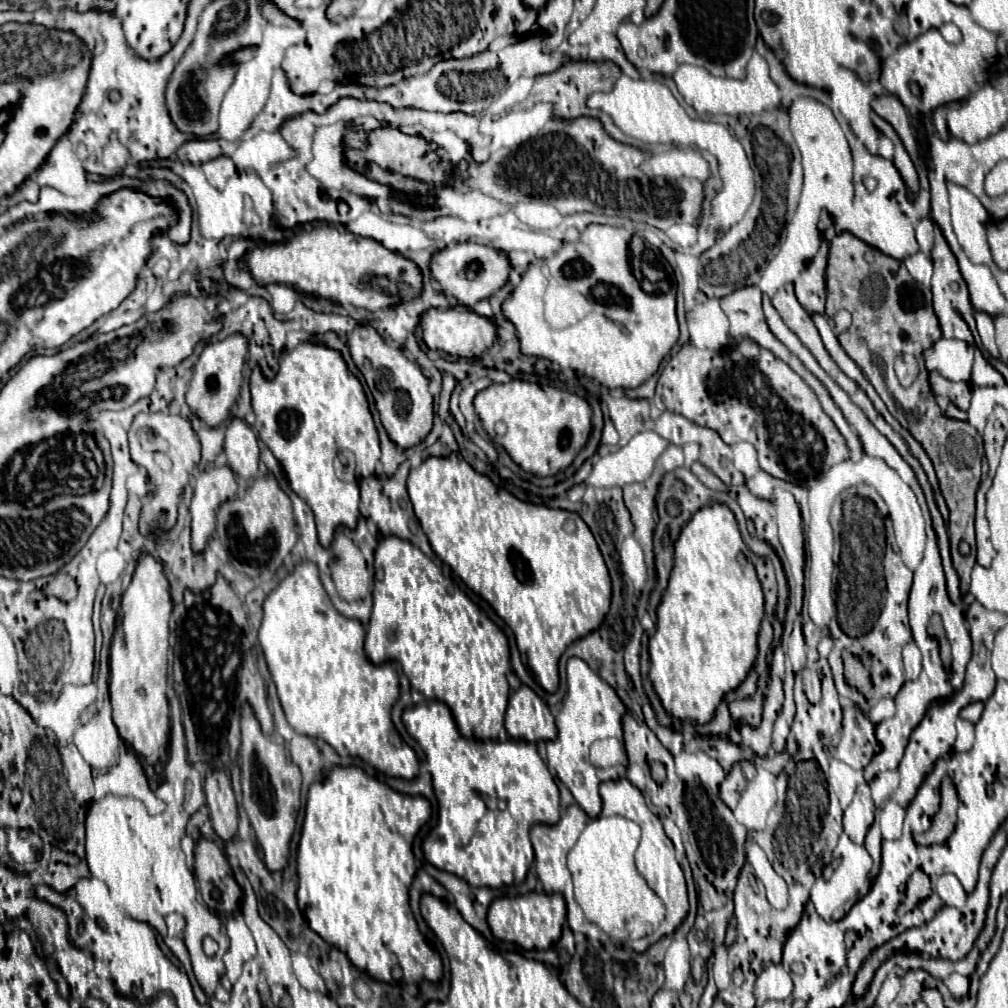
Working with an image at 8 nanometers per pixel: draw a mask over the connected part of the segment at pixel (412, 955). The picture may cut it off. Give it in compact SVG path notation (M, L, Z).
M336 767L328 773L328 779L320 781L320 783L312 783L310 791L308 791L308 803L306 803L306 815L304 815L304 827L302 827L302 837L298 843L298 905L302 909L302 915L308 923L308 927L318 933L324 941L328 941L330 945L338 947L342 953L346 953L346 957L350 959L350 963L360 969L366 971L372 979L376 981L384 981L390 983L392 981L392 969L394 965L400 965L404 971L404 983L420 983L420 981L430 981L436 983L442 977L442 959L436 951L432 951L426 943L426 939L422 937L422 933L418 931L416 919L412 915L409 903L410 885L412 879L416 875L416 865L414 865L414 853L412 853L412 841L416 837L416 833L420 831L420 827L430 819L430 803L424 797L408 797L408 795L400 795L396 791L392 791L388 785L376 781L374 777L366 775L362 769L358 767Z

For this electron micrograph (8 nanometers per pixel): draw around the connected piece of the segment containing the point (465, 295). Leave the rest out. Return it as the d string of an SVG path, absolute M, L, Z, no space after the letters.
M456 243L456 245L440 249L432 255L430 271L432 271L432 279L436 283L440 283L442 291L446 295L452 295L462 305L472 307L476 301L486 299L488 295L498 291L508 281L510 265L508 265L508 259L500 251L496 251L488 245Z

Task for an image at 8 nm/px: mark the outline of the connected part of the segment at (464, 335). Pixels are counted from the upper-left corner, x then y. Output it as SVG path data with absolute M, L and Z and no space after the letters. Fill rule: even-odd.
M428 309L420 321L420 339L428 349L470 359L480 357L496 341L496 327L486 317L468 309Z

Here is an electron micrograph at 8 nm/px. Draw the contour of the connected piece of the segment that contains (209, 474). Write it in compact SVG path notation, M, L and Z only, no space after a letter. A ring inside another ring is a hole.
M206 467L194 481L192 515L192 551L202 553L216 529L218 507L236 497L236 475L224 467Z

